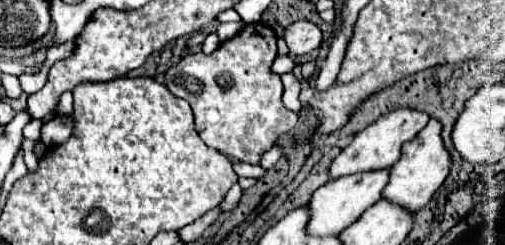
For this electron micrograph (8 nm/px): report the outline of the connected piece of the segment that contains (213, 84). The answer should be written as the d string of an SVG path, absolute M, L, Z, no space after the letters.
M250 23L250 25L244 25L244 29L236 33L232 39L220 43L220 47L212 55L204 55L200 51L200 53L190 53L182 57L178 65L166 71L166 87L172 95L182 97L190 103L194 111L196 131L202 137L202 141L206 141L208 147L228 157L234 157L238 161L258 165L260 155L268 151L280 135L292 131L298 121L298 115L286 109L282 103L282 81L270 69L274 59L276 59L274 29L266 23Z

